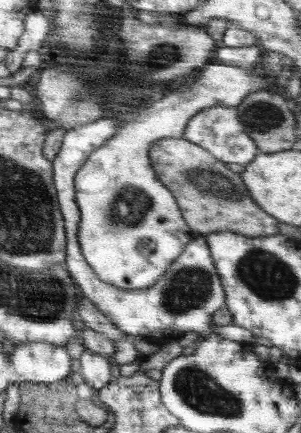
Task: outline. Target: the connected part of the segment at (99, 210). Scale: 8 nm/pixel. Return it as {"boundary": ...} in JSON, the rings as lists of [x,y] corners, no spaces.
{"boundary":[[[212,60],[209,65],[200,69],[198,79],[194,79],[195,82],[193,82],[191,86],[183,88],[183,91],[177,90],[177,92],[171,92],[166,97],[164,96],[159,101],[154,102],[150,107],[143,109],[141,113],[137,114],[137,117],[134,120],[125,123],[123,127],[119,128],[119,130],[115,132],[115,136],[109,138],[107,142],[101,144],[99,148],[91,152],[91,155],[89,155],[87,160],[85,160],[83,166],[81,166],[79,171],[77,171],[74,175],[74,184],[77,189],[75,199],[78,204],[79,212],[81,213],[78,227],[78,240],[81,244],[82,254],[85,256],[86,262],[94,269],[95,274],[98,275],[100,280],[125,290],[145,290],[147,287],[155,285],[155,282],[159,281],[159,278],[163,277],[163,274],[166,273],[167,269],[170,269],[171,265],[174,265],[175,261],[178,261],[178,258],[181,257],[183,250],[186,249],[187,243],[189,243],[191,238],[194,237],[193,229],[190,227],[185,217],[182,216],[182,211],[178,207],[177,198],[170,188],[168,188],[166,184],[158,178],[157,172],[149,163],[150,149],[154,143],[158,142],[159,139],[182,137],[184,131],[186,130],[186,126],[190,123],[190,119],[193,118],[195,114],[198,114],[199,111],[215,106],[237,107],[239,103],[245,101],[245,99],[251,94],[254,94],[255,91],[273,89],[273,80],[276,77],[277,76],[268,75],[264,69],[257,66],[251,68],[250,70],[245,70],[233,65]]]}

